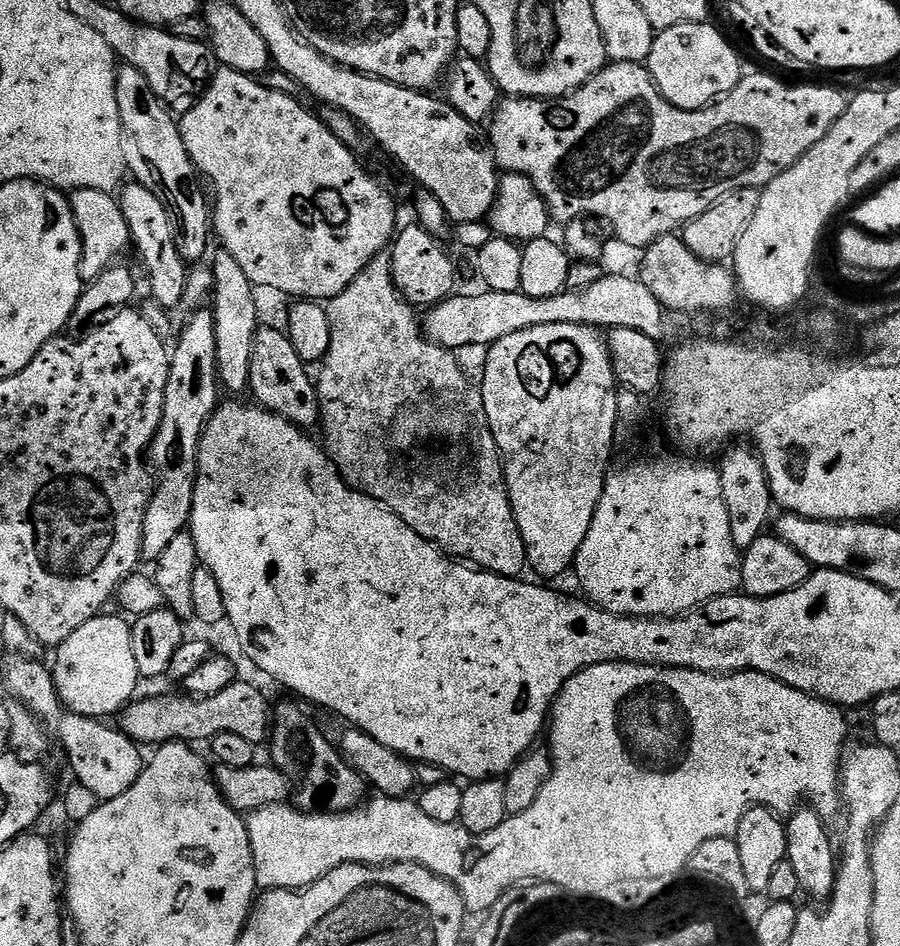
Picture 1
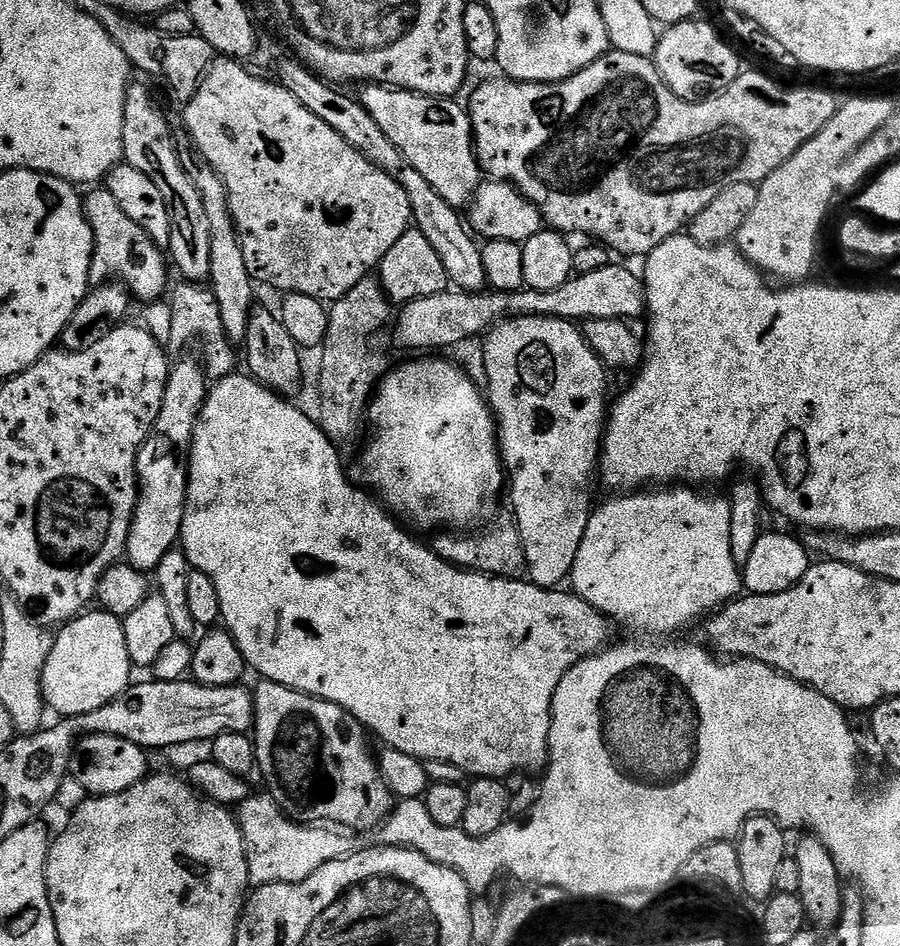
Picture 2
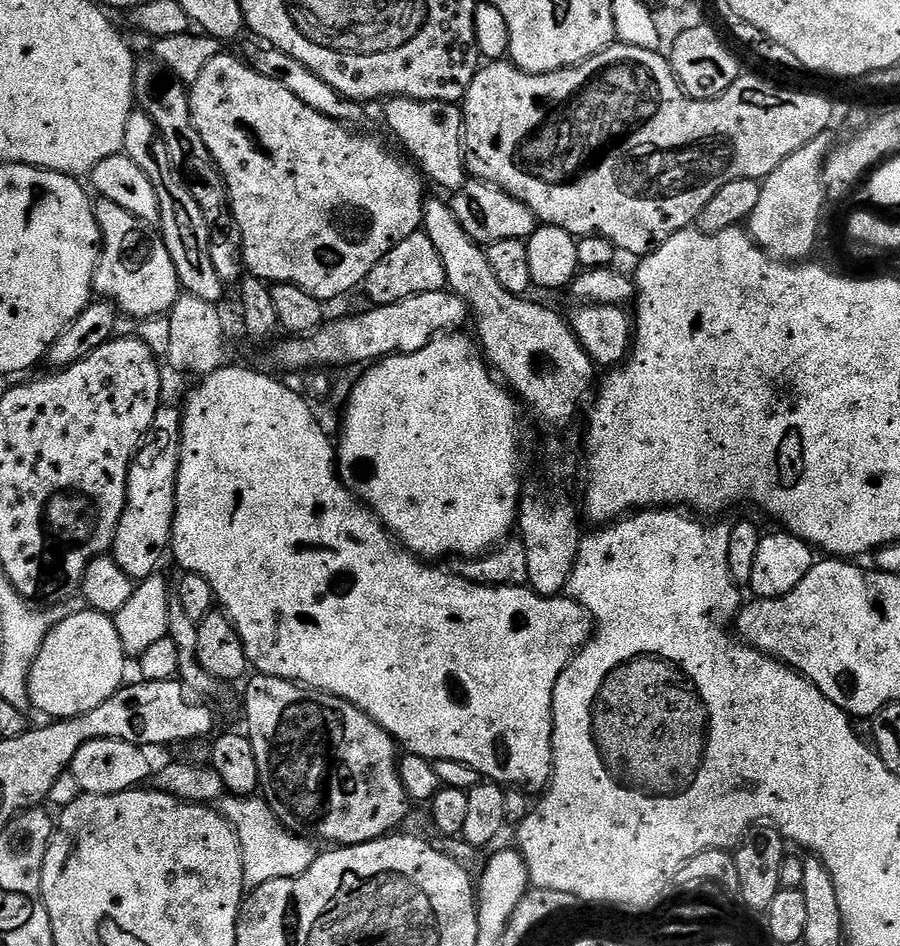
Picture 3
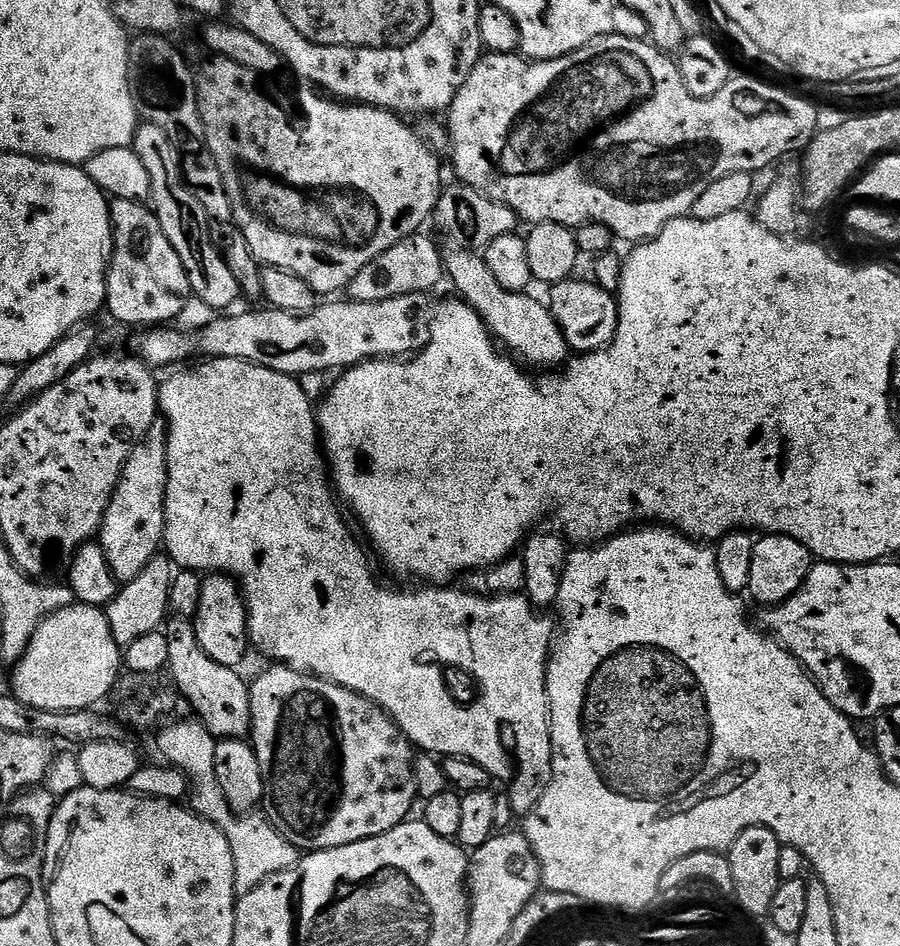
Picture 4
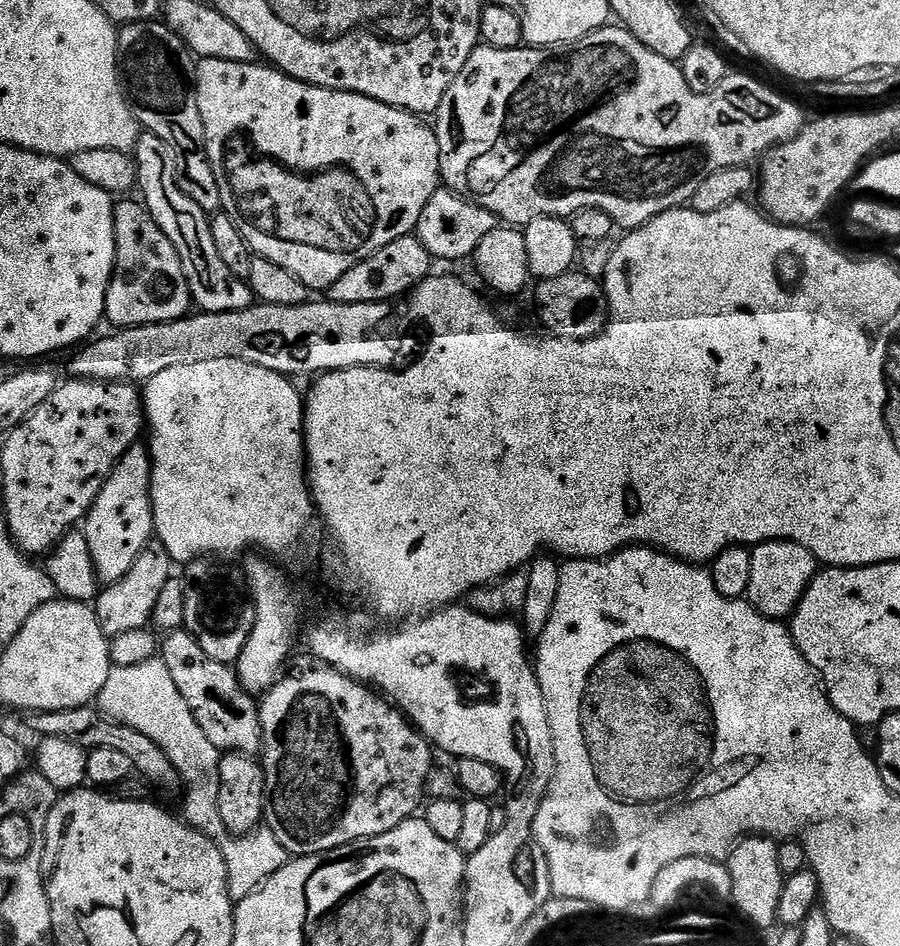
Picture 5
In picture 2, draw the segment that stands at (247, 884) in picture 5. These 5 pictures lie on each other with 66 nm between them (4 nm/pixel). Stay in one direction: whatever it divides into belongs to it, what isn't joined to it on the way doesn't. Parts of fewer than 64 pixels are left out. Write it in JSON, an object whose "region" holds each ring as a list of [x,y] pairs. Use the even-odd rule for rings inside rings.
{"region":[[[254,794],[243,800],[238,805],[238,823],[248,855],[248,879],[256,886],[297,884],[310,878],[326,862],[339,860],[354,848],[353,837],[343,831],[328,826],[301,826],[289,820],[267,794]]]}

